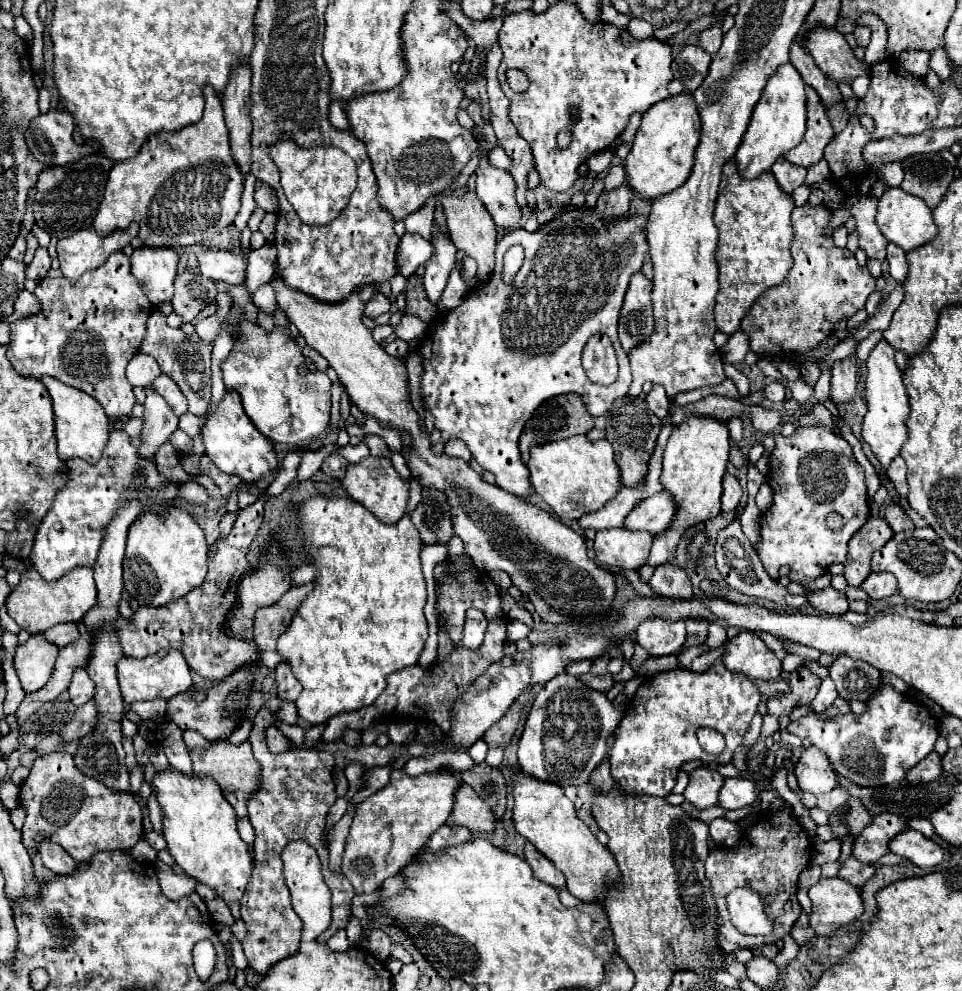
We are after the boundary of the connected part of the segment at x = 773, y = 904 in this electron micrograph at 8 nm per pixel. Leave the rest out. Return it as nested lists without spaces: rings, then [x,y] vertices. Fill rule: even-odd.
[[[784,803],[780,811],[772,811],[772,813],[774,815],[770,821],[760,821],[758,817],[752,825],[748,825],[746,829],[748,833],[734,847],[718,847],[710,851],[706,859],[706,875],[708,875],[712,895],[716,899],[716,909],[718,909],[716,941],[718,941],[718,947],[726,953],[734,953],[738,947],[752,949],[764,943],[776,943],[778,939],[790,933],[794,921],[800,915],[800,905],[796,899],[796,885],[798,885],[798,875],[810,863],[812,841],[808,833],[804,833],[802,827],[798,825],[796,817],[792,815],[792,807],[788,803]],[[738,887],[748,887],[760,893],[760,897],[766,901],[764,907],[766,907],[768,917],[776,923],[776,931],[772,931],[770,935],[752,937],[752,935],[742,935],[730,923],[730,915],[726,909],[726,895]]]

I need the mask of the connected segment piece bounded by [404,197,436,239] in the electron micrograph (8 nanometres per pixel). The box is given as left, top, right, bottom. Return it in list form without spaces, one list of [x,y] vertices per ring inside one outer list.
[[[436,197],[428,199],[426,207],[408,215],[404,219],[406,231],[410,233],[420,233],[424,239],[430,239],[430,229],[432,229],[432,219],[434,219],[434,209],[436,209]]]

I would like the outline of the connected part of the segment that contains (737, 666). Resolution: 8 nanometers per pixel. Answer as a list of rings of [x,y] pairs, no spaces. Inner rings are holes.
[[[738,633],[722,653],[722,663],[728,671],[744,673],[756,679],[778,679],[782,673],[780,659],[754,633]]]

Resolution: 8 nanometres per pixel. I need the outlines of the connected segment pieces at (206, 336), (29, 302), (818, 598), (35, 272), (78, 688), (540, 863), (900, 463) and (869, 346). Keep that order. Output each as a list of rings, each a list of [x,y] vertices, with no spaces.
[[[210,315],[206,319],[196,319],[194,327],[196,327],[196,333],[204,341],[214,341],[216,335],[218,335],[218,319],[216,319],[216,315]]]
[[[24,289],[24,291],[18,295],[16,303],[14,303],[14,313],[8,315],[6,321],[8,321],[8,323],[14,323],[14,321],[18,321],[18,319],[22,319],[22,317],[26,317],[26,315],[36,315],[38,311],[40,311],[38,299],[36,299],[30,291]]]
[[[826,587],[826,589],[818,589],[818,591],[810,591],[806,593],[808,603],[824,615],[834,615],[840,617],[848,611],[848,599],[844,593],[836,591],[834,587]]]
[[[38,247],[32,263],[30,263],[28,269],[26,269],[26,277],[28,277],[28,279],[34,279],[34,281],[44,279],[44,277],[48,275],[48,271],[50,271],[50,261],[52,261],[52,259],[50,259],[48,251],[42,249],[42,247]]]
[[[76,669],[74,671],[72,683],[68,687],[68,695],[70,695],[70,701],[76,707],[88,703],[94,697],[94,683],[92,683],[92,679],[88,677],[88,673],[84,669]]]
[[[526,845],[524,847],[524,857],[526,857],[526,861],[528,861],[528,865],[532,867],[532,871],[534,871],[534,877],[538,879],[538,881],[542,881],[542,883],[548,883],[550,887],[554,887],[554,889],[566,889],[566,879],[564,879],[564,875],[554,867],[554,863],[552,861],[548,861],[534,845]]]
[[[900,455],[894,457],[894,461],[886,469],[886,473],[888,473],[888,479],[894,483],[896,491],[900,495],[906,495],[908,493],[908,485],[906,485],[906,461]]]
[[[874,331],[872,332],[866,339],[863,339],[857,346],[856,353],[858,358],[866,362],[868,359],[868,356],[872,349],[876,346],[878,341],[883,339],[882,337],[882,331]]]

